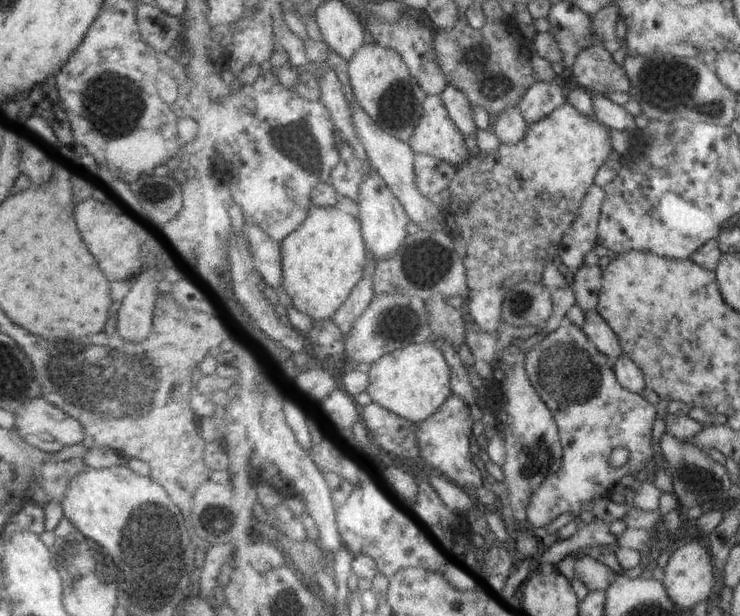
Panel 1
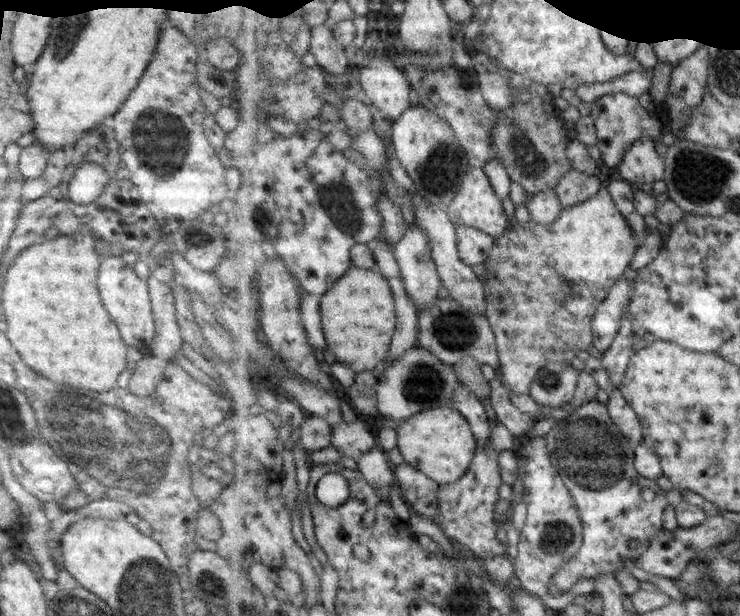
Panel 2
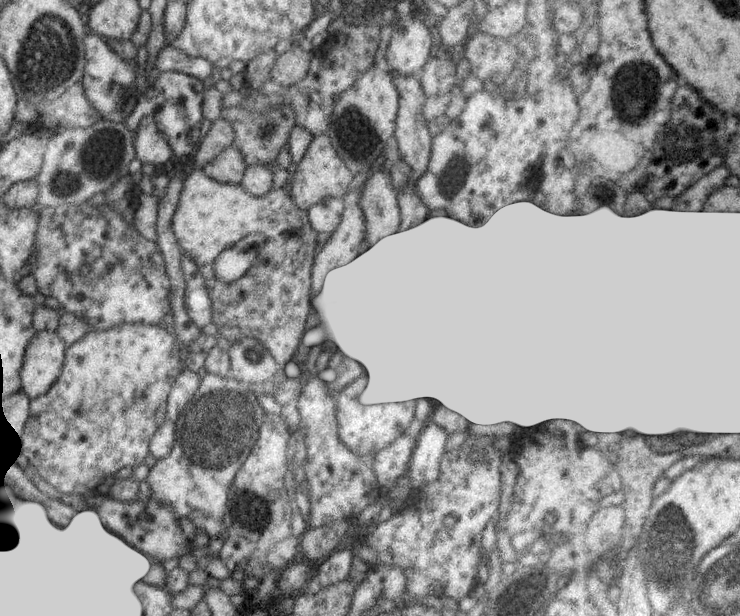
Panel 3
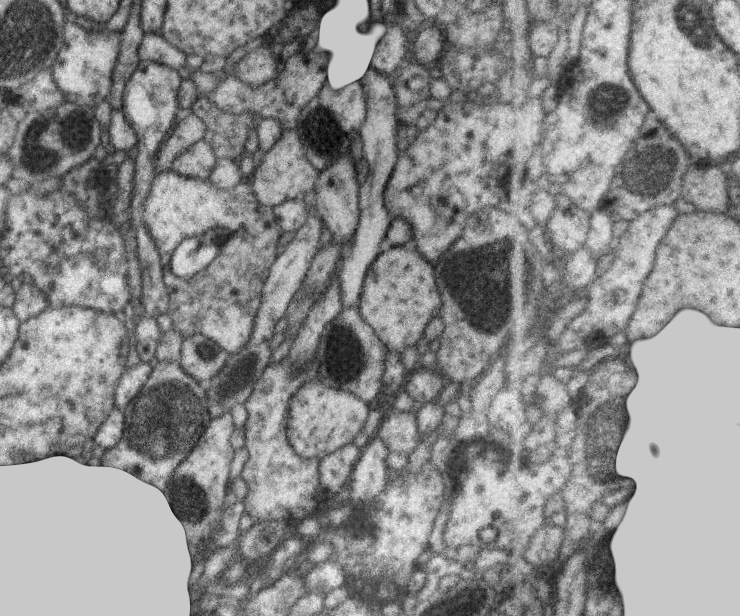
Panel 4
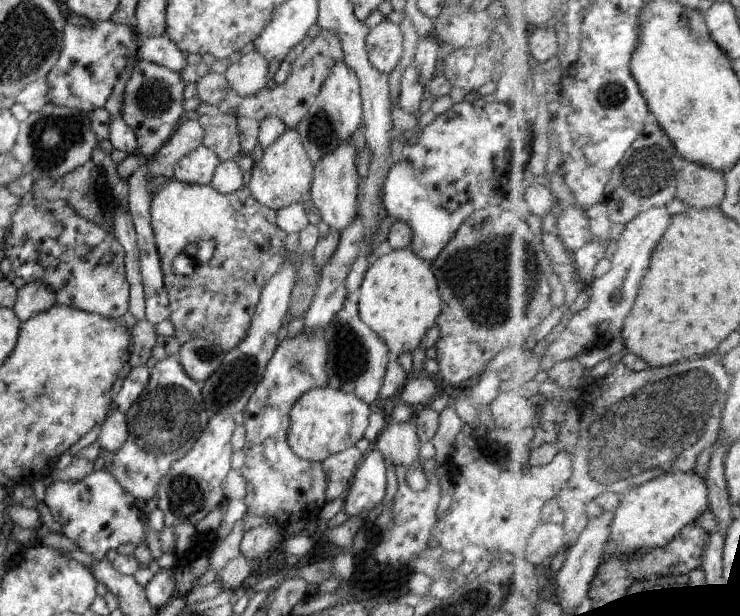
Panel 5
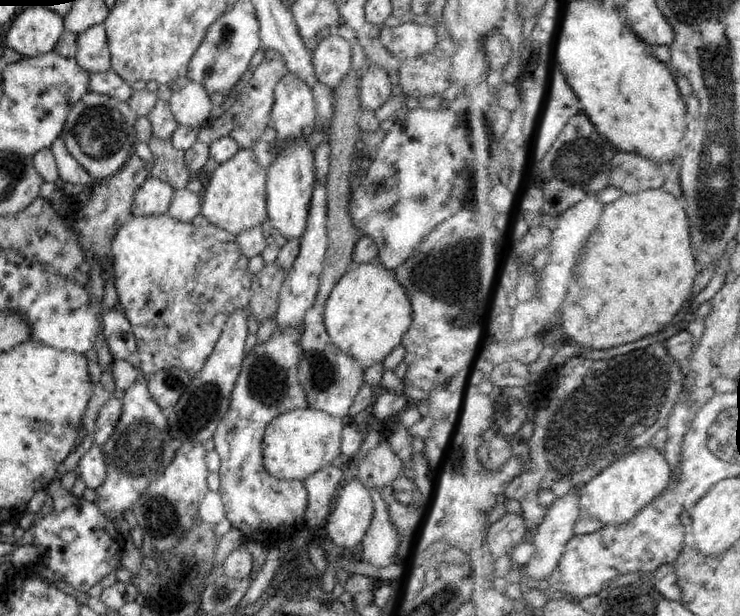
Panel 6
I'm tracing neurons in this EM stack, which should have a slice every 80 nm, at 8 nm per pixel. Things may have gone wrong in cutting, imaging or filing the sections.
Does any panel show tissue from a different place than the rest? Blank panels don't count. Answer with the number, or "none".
none

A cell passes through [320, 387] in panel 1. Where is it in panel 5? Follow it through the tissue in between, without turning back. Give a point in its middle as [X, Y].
[398, 444]

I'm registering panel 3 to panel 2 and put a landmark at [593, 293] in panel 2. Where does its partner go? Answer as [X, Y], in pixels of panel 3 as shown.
[208, 268]

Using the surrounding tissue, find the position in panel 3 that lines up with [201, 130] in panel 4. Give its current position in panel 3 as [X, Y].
[232, 138]

